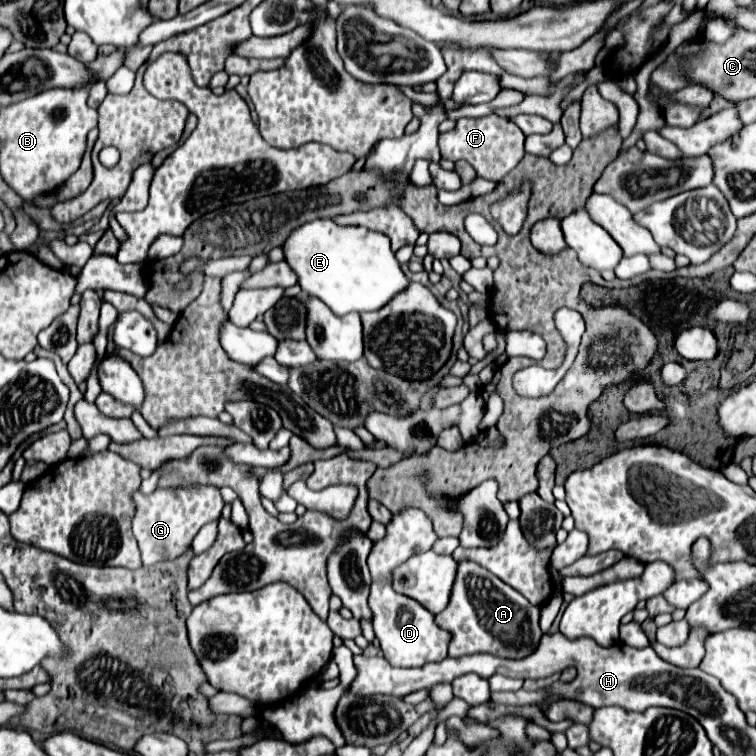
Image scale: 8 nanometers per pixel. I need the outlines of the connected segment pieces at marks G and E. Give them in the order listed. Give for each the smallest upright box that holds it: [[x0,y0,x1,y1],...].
[[132,486,222,566],[282,218,410,316]]

